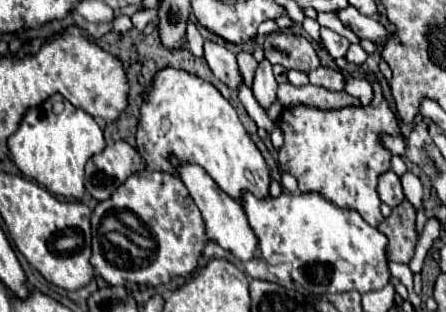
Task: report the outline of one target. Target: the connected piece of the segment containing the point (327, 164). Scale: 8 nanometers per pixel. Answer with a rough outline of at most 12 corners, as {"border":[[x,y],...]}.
{"border":[[381,85],[367,107],[285,107],[279,169],[299,191],[383,221],[377,177],[401,135]]}

